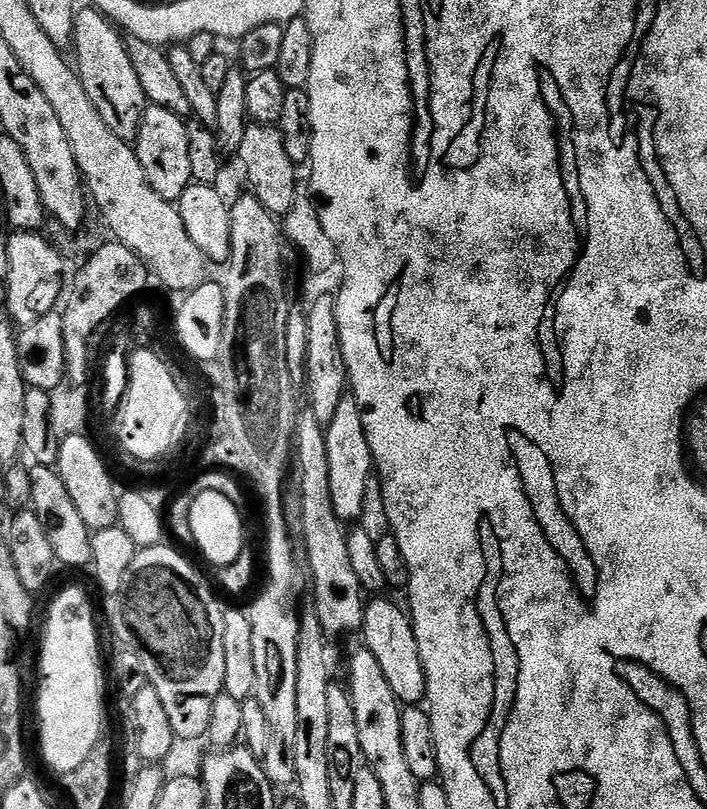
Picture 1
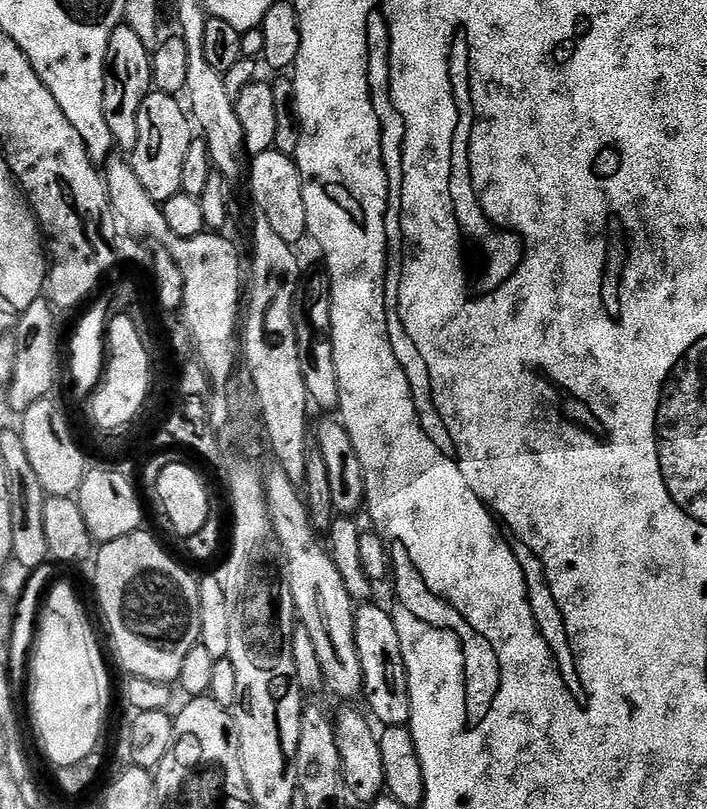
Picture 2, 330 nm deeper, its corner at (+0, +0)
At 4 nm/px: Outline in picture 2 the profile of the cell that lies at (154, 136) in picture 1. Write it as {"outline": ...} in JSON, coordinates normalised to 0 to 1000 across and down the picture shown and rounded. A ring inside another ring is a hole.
{"outline":[[[211,112],[195,136],[195,176],[184,189],[184,201],[190,215],[195,215],[195,225],[201,225],[201,235],[207,235],[215,247],[231,250],[256,241],[260,231],[257,200],[263,200],[273,172],[274,158],[262,130],[250,120]]]}

